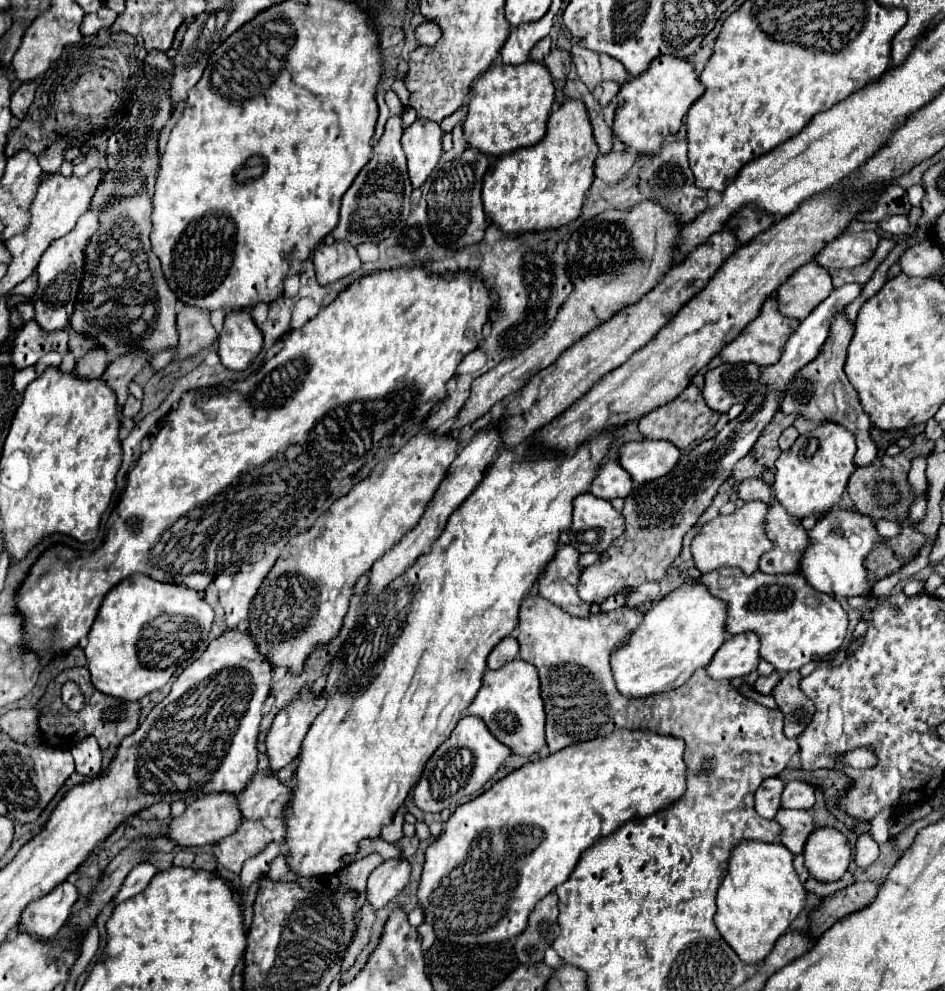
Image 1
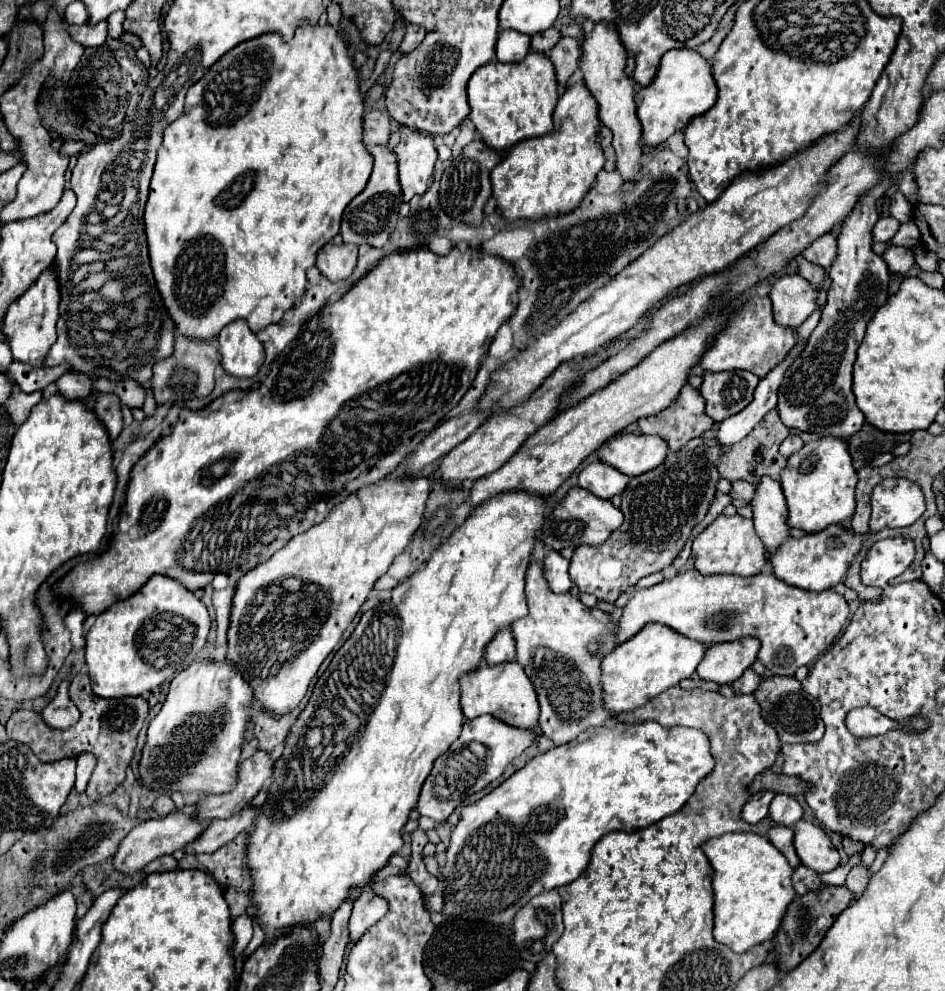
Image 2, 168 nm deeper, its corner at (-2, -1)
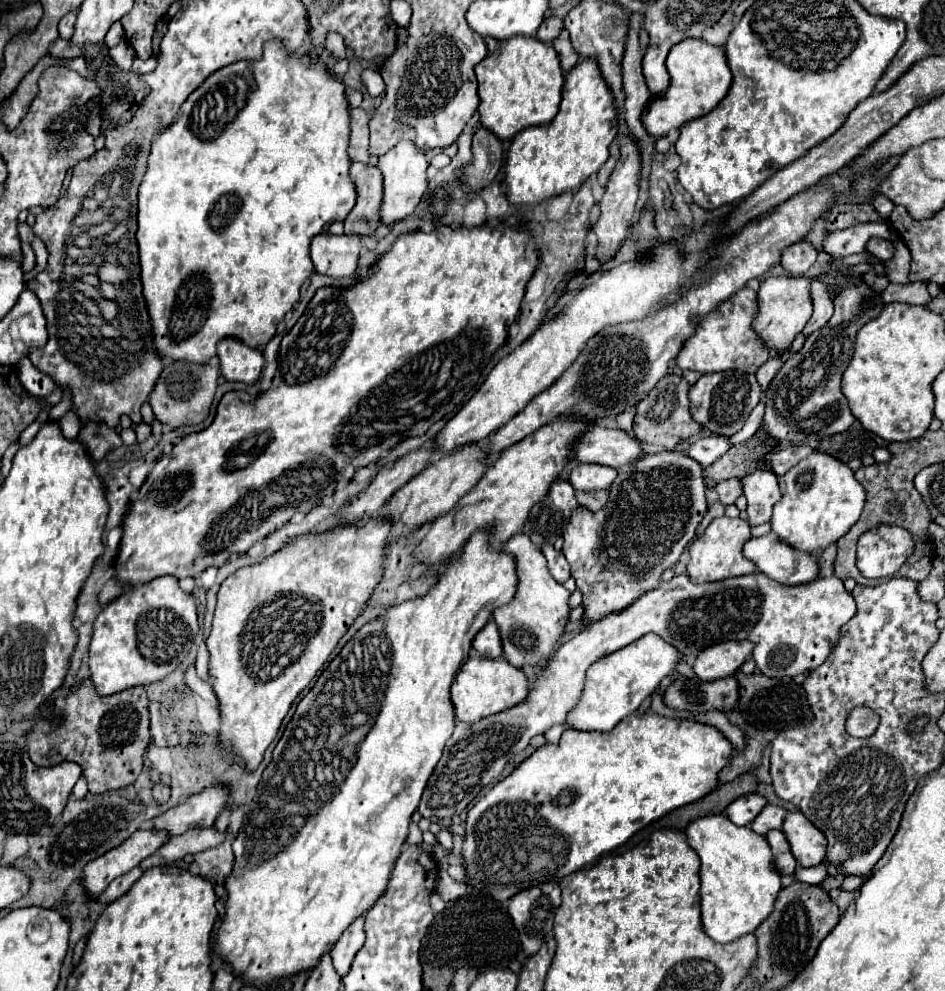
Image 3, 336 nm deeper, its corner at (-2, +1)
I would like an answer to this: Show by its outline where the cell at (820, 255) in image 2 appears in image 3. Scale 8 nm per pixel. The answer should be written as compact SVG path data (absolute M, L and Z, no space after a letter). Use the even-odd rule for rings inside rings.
M796 242L794 246L788 246L782 252L780 266L788 270L792 276L802 276L810 270L810 266L816 262L818 250L808 242Z

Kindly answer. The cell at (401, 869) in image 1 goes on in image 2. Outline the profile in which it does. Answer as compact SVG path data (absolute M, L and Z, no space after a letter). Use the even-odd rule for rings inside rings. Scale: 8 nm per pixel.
M362 892L354 902L354 910L350 916L350 924L348 924L350 940L360 940L360 936L372 924L376 924L386 912L388 912L386 898L378 896L376 892Z

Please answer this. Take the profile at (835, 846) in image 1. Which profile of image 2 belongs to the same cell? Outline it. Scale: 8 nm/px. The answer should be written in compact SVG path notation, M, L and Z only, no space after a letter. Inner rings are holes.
M798 820L794 826L794 846L802 864L816 870L818 874L840 866L840 854L834 848L830 836L812 822Z

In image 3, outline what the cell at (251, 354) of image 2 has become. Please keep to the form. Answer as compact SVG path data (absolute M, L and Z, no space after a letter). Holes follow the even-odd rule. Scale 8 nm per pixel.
M226 338L218 344L220 374L230 382L254 384L264 368L264 356L256 348L246 348L246 344Z

